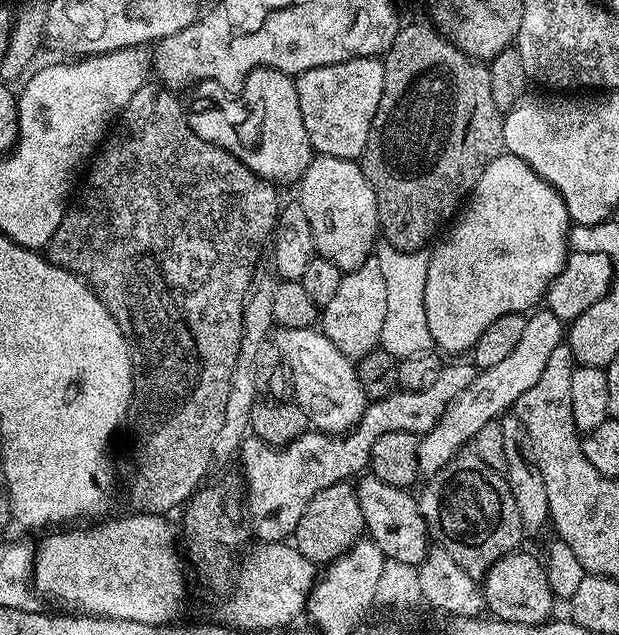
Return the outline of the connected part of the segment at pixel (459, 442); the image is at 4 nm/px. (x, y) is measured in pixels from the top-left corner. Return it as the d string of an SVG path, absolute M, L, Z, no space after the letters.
M540 309L527 315L526 329L522 331L522 340L518 340L514 352L510 352L510 356L505 356L500 363L494 364L494 368L479 371L476 379L466 388L466 392L459 394L448 405L438 424L434 424L434 428L430 428L430 432L420 438L418 460L421 475L437 474L451 458L457 457L462 448L471 443L478 428L509 413L515 407L518 396L527 392L538 381L538 376L542 376L542 368L546 368L550 352L554 352L554 348L558 348L565 341L566 326L562 319L554 316L552 310Z

